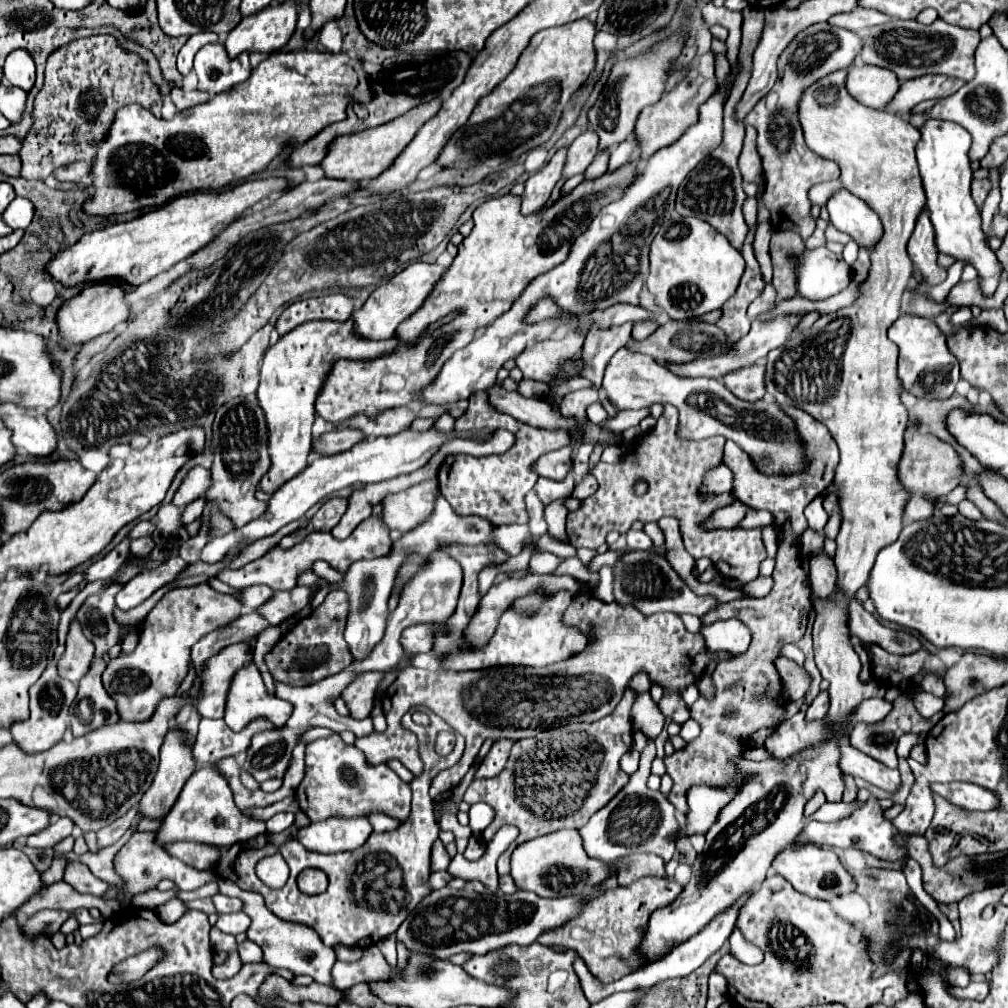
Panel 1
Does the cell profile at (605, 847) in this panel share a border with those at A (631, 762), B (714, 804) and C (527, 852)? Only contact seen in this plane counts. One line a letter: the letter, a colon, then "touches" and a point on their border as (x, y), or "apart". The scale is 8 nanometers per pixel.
A: touches (638, 764)
B: touches (674, 834)
C: touches (586, 851)

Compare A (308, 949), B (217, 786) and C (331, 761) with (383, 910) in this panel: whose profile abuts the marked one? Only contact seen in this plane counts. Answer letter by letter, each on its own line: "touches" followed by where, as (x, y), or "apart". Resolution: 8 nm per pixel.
A: touches (279, 917)
B: touches (253, 837)
C: touches (411, 804)

